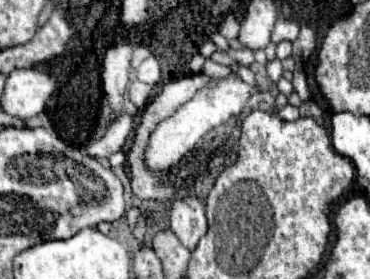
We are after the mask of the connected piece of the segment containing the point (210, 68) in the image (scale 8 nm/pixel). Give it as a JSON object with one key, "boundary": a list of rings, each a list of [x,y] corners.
{"boundary":[[[207,60],[205,66],[203,66],[203,70],[201,70],[201,74],[211,76],[211,78],[221,78],[221,76],[227,74],[227,68],[225,68],[225,66],[219,66],[219,64],[211,62],[211,60]]]}

